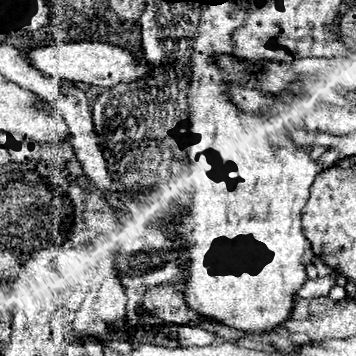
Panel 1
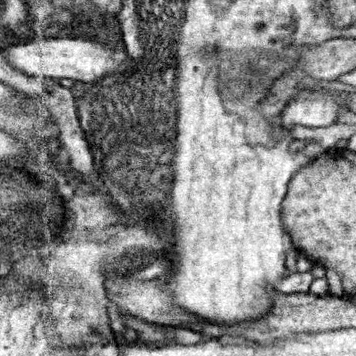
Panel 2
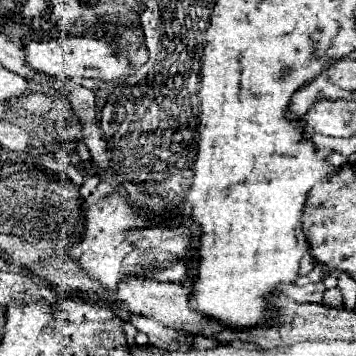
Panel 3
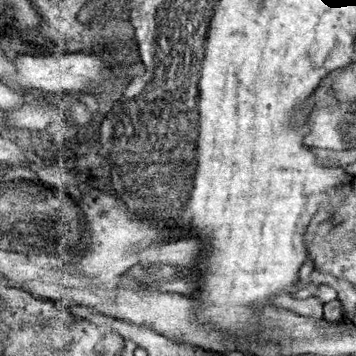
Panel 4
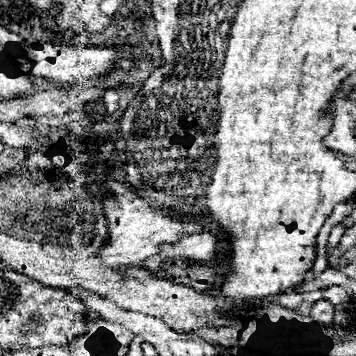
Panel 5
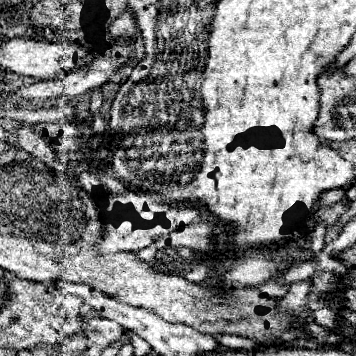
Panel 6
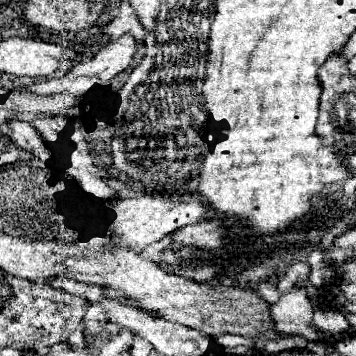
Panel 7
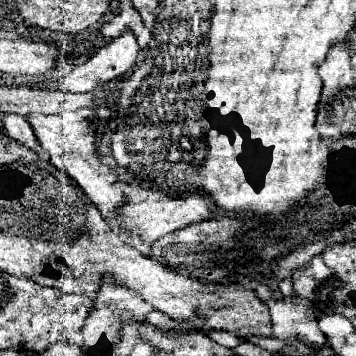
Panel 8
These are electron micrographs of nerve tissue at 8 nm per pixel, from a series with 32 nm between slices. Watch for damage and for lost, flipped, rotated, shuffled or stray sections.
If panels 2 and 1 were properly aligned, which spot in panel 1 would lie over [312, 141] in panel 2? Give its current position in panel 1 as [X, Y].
[337, 147]

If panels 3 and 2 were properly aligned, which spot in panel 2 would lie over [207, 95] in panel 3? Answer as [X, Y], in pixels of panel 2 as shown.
[186, 90]

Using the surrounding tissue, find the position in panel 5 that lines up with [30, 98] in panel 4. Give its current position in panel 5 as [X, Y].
[50, 87]

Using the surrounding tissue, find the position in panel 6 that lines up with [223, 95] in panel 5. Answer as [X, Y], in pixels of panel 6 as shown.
[206, 85]

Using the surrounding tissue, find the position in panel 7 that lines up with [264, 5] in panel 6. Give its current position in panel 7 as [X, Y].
[264, 5]

